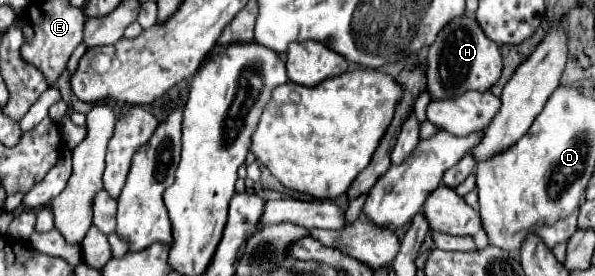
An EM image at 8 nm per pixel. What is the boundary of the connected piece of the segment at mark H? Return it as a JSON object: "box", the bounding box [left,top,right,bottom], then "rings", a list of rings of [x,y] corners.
{"box":[428,16,502,100],"rings":[[[462,16],[454,18],[454,22],[446,24],[440,32],[436,42],[428,48],[428,94],[432,100],[446,100],[462,96],[462,92],[476,90],[486,92],[490,90],[502,72],[502,56],[498,44],[488,40],[482,34],[482,28],[474,18]]]}

